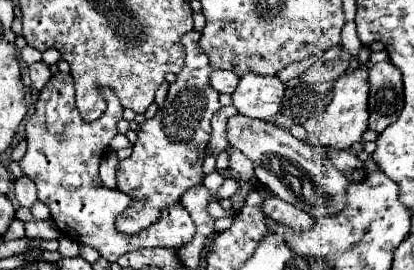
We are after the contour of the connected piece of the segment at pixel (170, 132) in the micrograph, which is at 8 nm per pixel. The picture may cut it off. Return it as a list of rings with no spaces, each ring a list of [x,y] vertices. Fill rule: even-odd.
[[[191,30],[181,38],[185,48],[183,70],[169,86],[169,94],[159,106],[157,114],[139,124],[137,142],[133,144],[131,156],[119,160],[117,188],[135,198],[131,208],[117,220],[119,232],[135,234],[147,228],[157,220],[161,208],[179,202],[187,188],[193,188],[203,180],[203,160],[211,140],[211,118],[221,104],[219,94],[209,84],[209,74],[213,68],[209,66],[207,56],[199,50],[199,36],[199,32]]]

